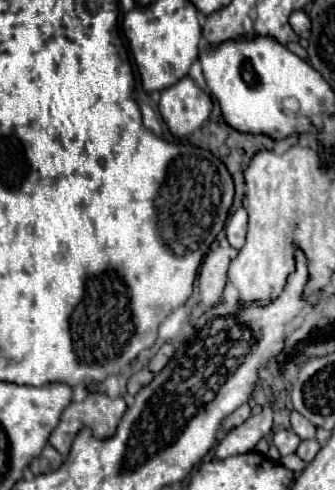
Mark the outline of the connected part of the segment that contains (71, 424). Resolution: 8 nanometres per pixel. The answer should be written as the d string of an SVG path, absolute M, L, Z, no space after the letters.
M88 394L84 402L80 404L72 402L64 410L56 430L50 434L50 444L62 456L66 456L70 452L74 436L84 426L88 426L92 430L92 436L98 440L110 438L114 436L124 412L126 412L126 402L122 398L112 400L106 394Z

